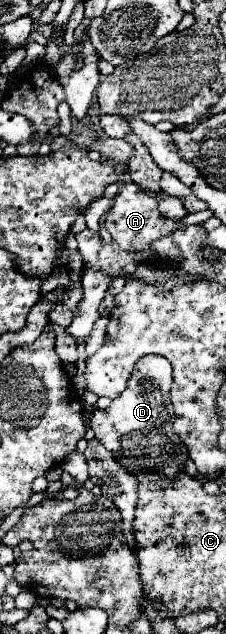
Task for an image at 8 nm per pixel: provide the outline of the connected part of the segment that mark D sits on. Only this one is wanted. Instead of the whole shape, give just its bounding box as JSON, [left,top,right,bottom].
[89,354,189,476]

